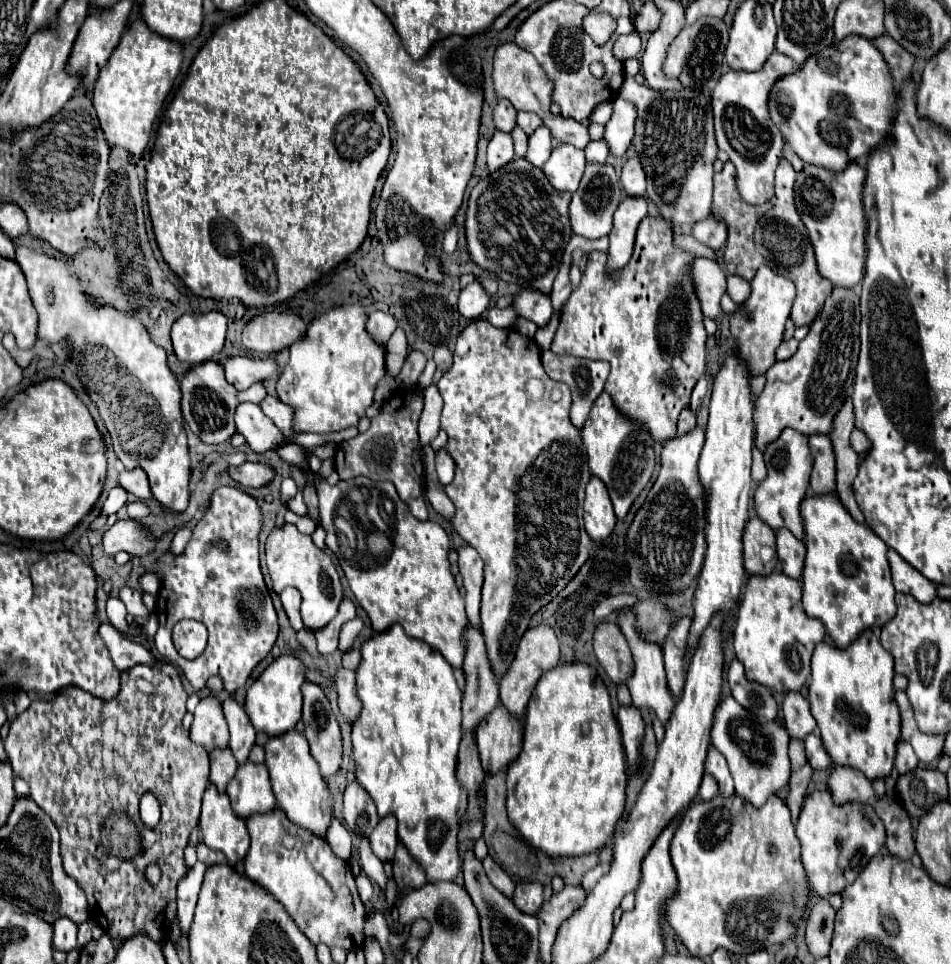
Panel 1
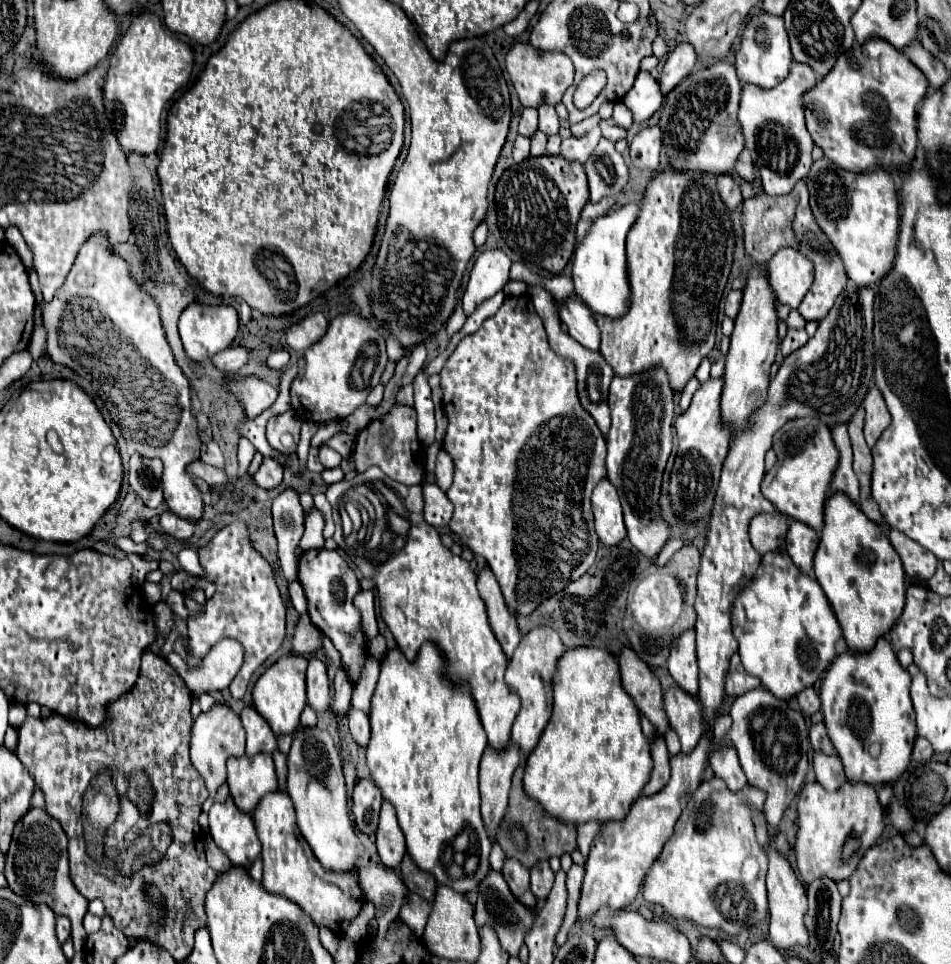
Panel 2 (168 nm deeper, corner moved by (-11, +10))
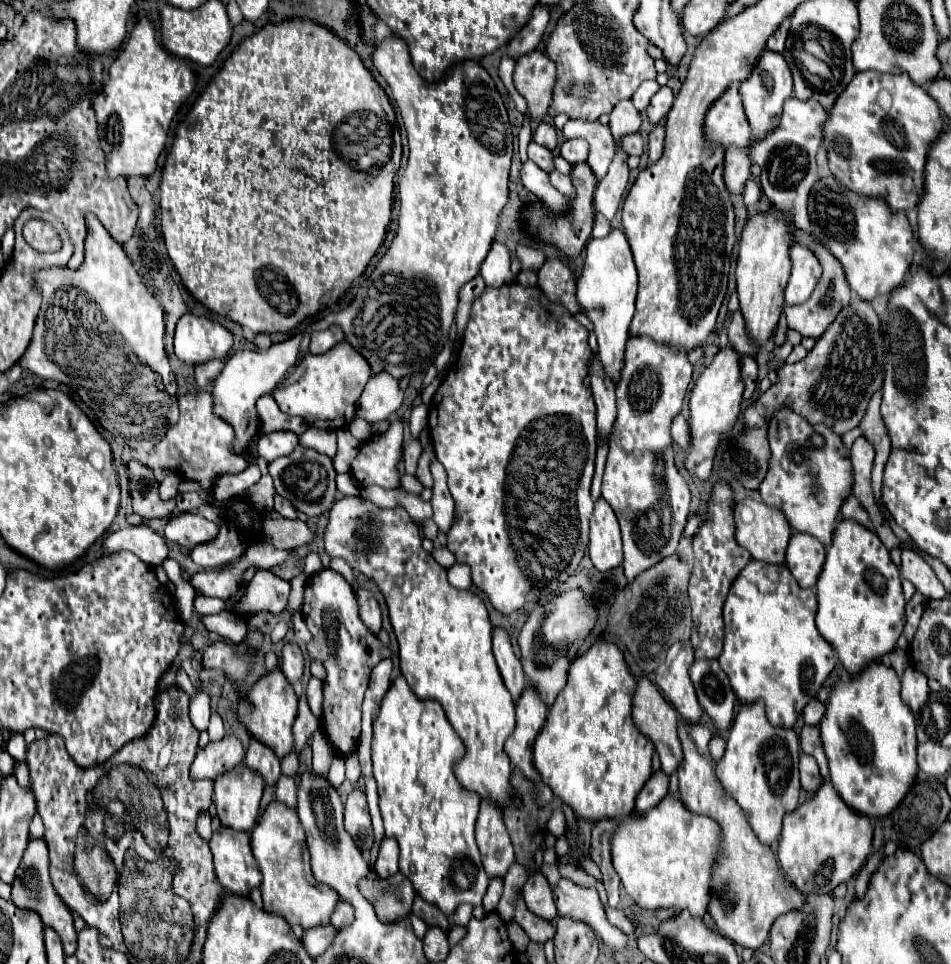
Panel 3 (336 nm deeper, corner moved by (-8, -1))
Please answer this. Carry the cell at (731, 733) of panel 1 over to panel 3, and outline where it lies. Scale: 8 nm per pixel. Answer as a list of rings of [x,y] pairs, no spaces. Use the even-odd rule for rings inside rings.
[[[740,702],[738,714],[730,726],[726,752],[718,762],[718,776],[734,800],[744,810],[756,836],[764,846],[772,846],[782,832],[782,818],[798,806],[800,740],[794,730],[772,726],[764,714],[764,702]]]

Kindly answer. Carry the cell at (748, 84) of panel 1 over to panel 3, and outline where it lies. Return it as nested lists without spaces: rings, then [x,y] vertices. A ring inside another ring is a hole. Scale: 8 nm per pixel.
[[[790,96],[784,102],[784,112],[780,118],[780,124],[768,132],[762,140],[752,140],[750,142],[750,152],[748,158],[752,164],[758,164],[762,168],[760,176],[760,186],[766,198],[778,206],[784,208],[792,214],[796,226],[802,226],[802,230],[810,232],[810,220],[806,212],[806,198],[810,188],[814,186],[818,178],[818,168],[816,168],[816,152],[822,142],[822,132],[820,124],[826,120],[826,110],[822,104],[814,98],[808,100],[798,100]]]

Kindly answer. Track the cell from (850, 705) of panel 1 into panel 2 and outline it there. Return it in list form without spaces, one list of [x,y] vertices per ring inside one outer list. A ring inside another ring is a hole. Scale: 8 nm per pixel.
[[[879,639],[869,653],[843,653],[833,659],[827,675],[821,683],[821,709],[825,717],[825,727],[835,745],[839,759],[843,761],[847,781],[863,781],[869,785],[887,785],[895,783],[911,761],[911,751],[915,743],[915,715],[913,703],[909,697],[911,677],[907,669],[897,661],[891,643]]]

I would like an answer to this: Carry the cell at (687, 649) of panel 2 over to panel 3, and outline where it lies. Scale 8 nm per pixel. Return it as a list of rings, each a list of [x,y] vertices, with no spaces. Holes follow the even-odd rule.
[[[690,642],[672,644],[666,660],[656,670],[656,684],[684,720],[698,722],[702,716],[702,706],[690,682],[692,660],[694,656]]]

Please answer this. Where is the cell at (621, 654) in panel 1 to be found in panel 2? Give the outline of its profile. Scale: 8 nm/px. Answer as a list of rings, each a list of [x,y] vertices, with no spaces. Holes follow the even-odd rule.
[[[623,649],[619,655],[619,667],[621,667],[621,679],[623,689],[631,695],[639,711],[651,721],[651,725],[657,729],[659,735],[665,737],[667,729],[671,729],[669,719],[663,711],[663,687],[659,677],[637,657],[633,649]]]

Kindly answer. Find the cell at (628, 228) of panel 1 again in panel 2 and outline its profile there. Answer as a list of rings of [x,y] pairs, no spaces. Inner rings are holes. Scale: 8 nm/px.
[[[627,203],[617,211],[597,217],[595,221],[591,221],[583,241],[575,245],[575,255],[573,255],[575,295],[579,295],[579,299],[587,309],[605,315],[609,319],[623,317],[623,313],[627,313],[627,305],[631,303],[631,287],[627,285],[625,239],[637,219],[637,213],[639,213],[639,203]]]

